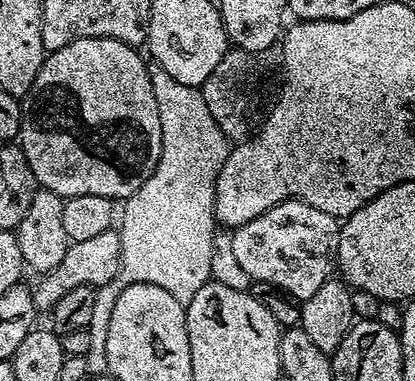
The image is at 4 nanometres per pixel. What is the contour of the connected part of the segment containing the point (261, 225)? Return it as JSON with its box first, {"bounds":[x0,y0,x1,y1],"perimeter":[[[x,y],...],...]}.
{"bounds":[231,200,341,301],"perimeter":[[[287,200],[281,204],[270,206],[266,214],[258,214],[258,218],[250,218],[242,226],[231,229],[235,257],[239,265],[246,270],[252,282],[270,282],[282,290],[286,290],[294,299],[306,301],[318,288],[329,280],[337,267],[339,254],[339,234],[341,221],[330,214],[322,214],[322,210],[314,210],[301,200]]]}

